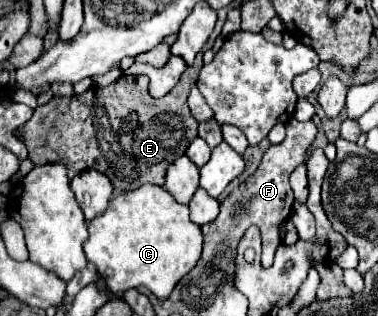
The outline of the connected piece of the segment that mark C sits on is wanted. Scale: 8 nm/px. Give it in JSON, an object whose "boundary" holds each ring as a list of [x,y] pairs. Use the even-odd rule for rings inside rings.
{"boundary":[[[143,185],[111,199],[107,211],[89,223],[85,257],[103,275],[113,293],[125,293],[131,287],[147,287],[159,299],[167,299],[175,285],[197,265],[203,249],[199,225],[211,223],[219,215],[219,201],[199,189],[187,205],[181,205],[165,187]]]}

